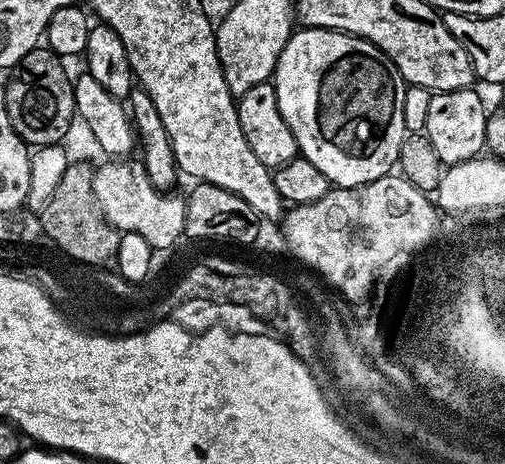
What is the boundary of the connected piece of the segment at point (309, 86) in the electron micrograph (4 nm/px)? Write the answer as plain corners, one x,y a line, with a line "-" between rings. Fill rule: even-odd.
298,29
289,35
283,52
277,57
277,68
273,71
271,81
279,100
279,112
283,112
283,120
287,120
287,128
291,128
291,132
295,136
300,157
311,160
311,164
315,164
315,168
319,168
319,172
323,172
323,176
327,176
327,180
334,187
365,186
371,180
379,180
397,166
399,148
407,133
403,124
403,96
407,84
402,80
401,73
393,67
392,62
380,50
375,49
370,42
338,30

